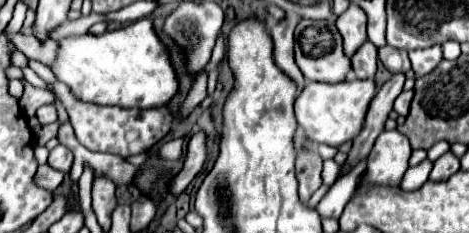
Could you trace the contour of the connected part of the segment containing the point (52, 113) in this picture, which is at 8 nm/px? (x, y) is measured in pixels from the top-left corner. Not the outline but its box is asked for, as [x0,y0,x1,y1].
[37,105,57,125]

